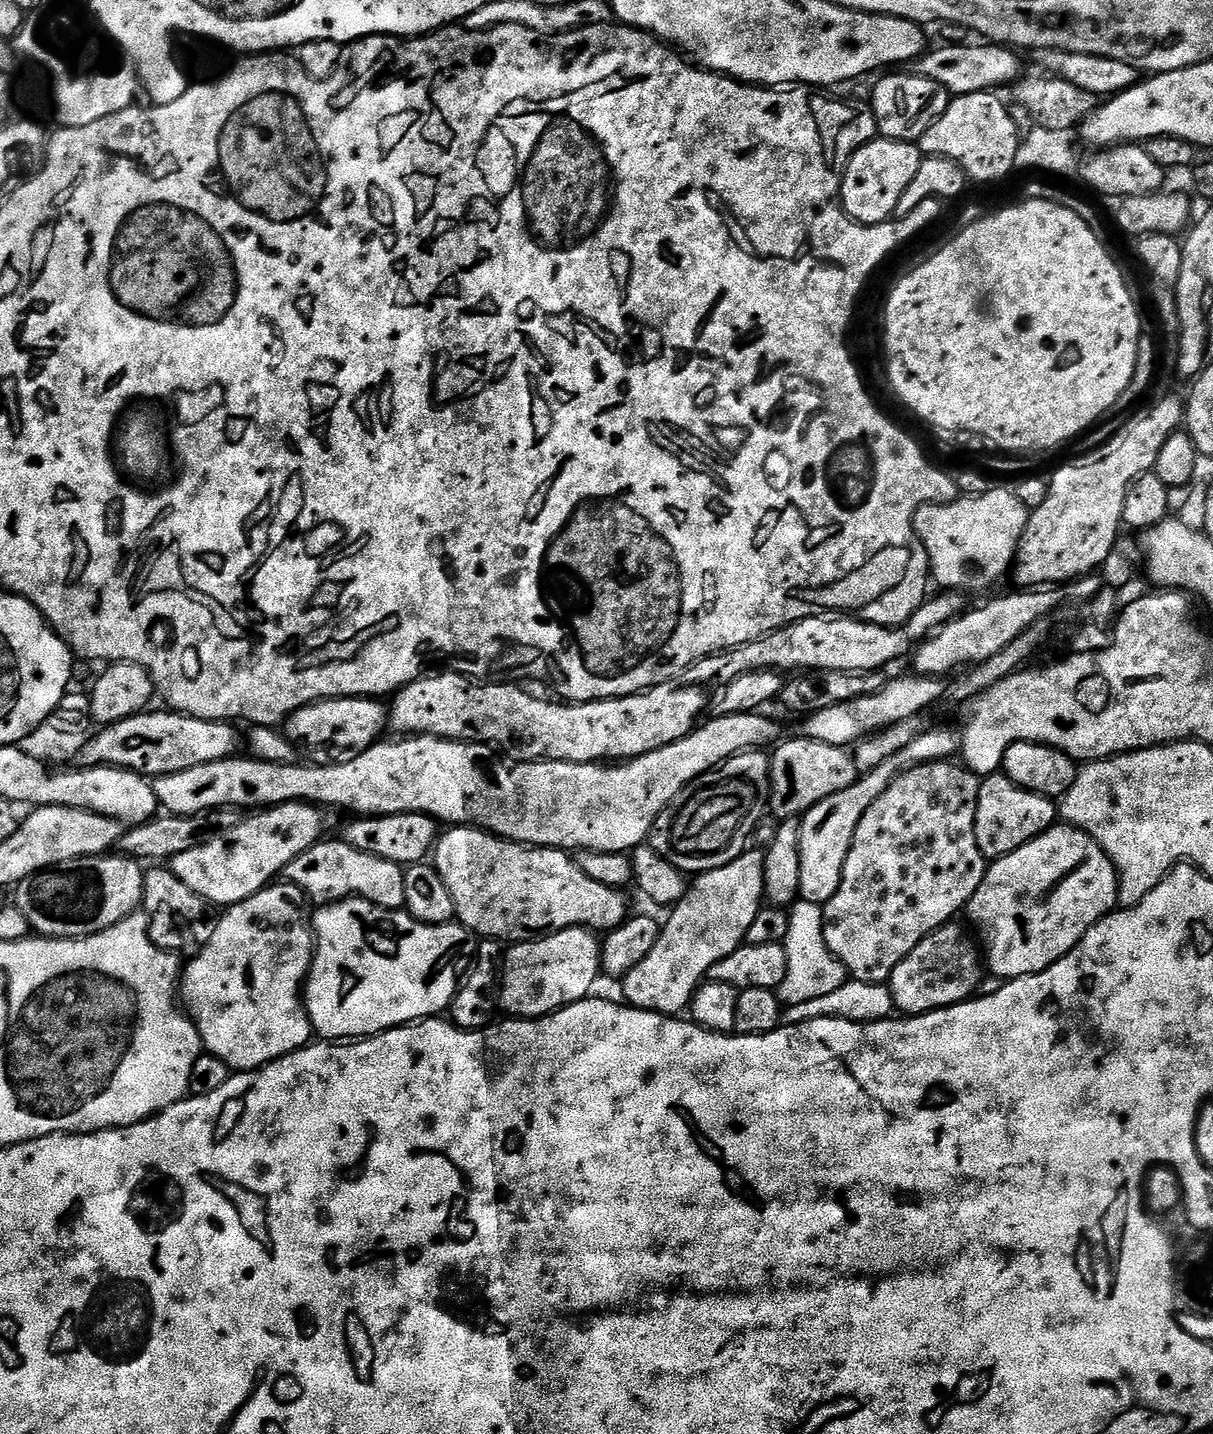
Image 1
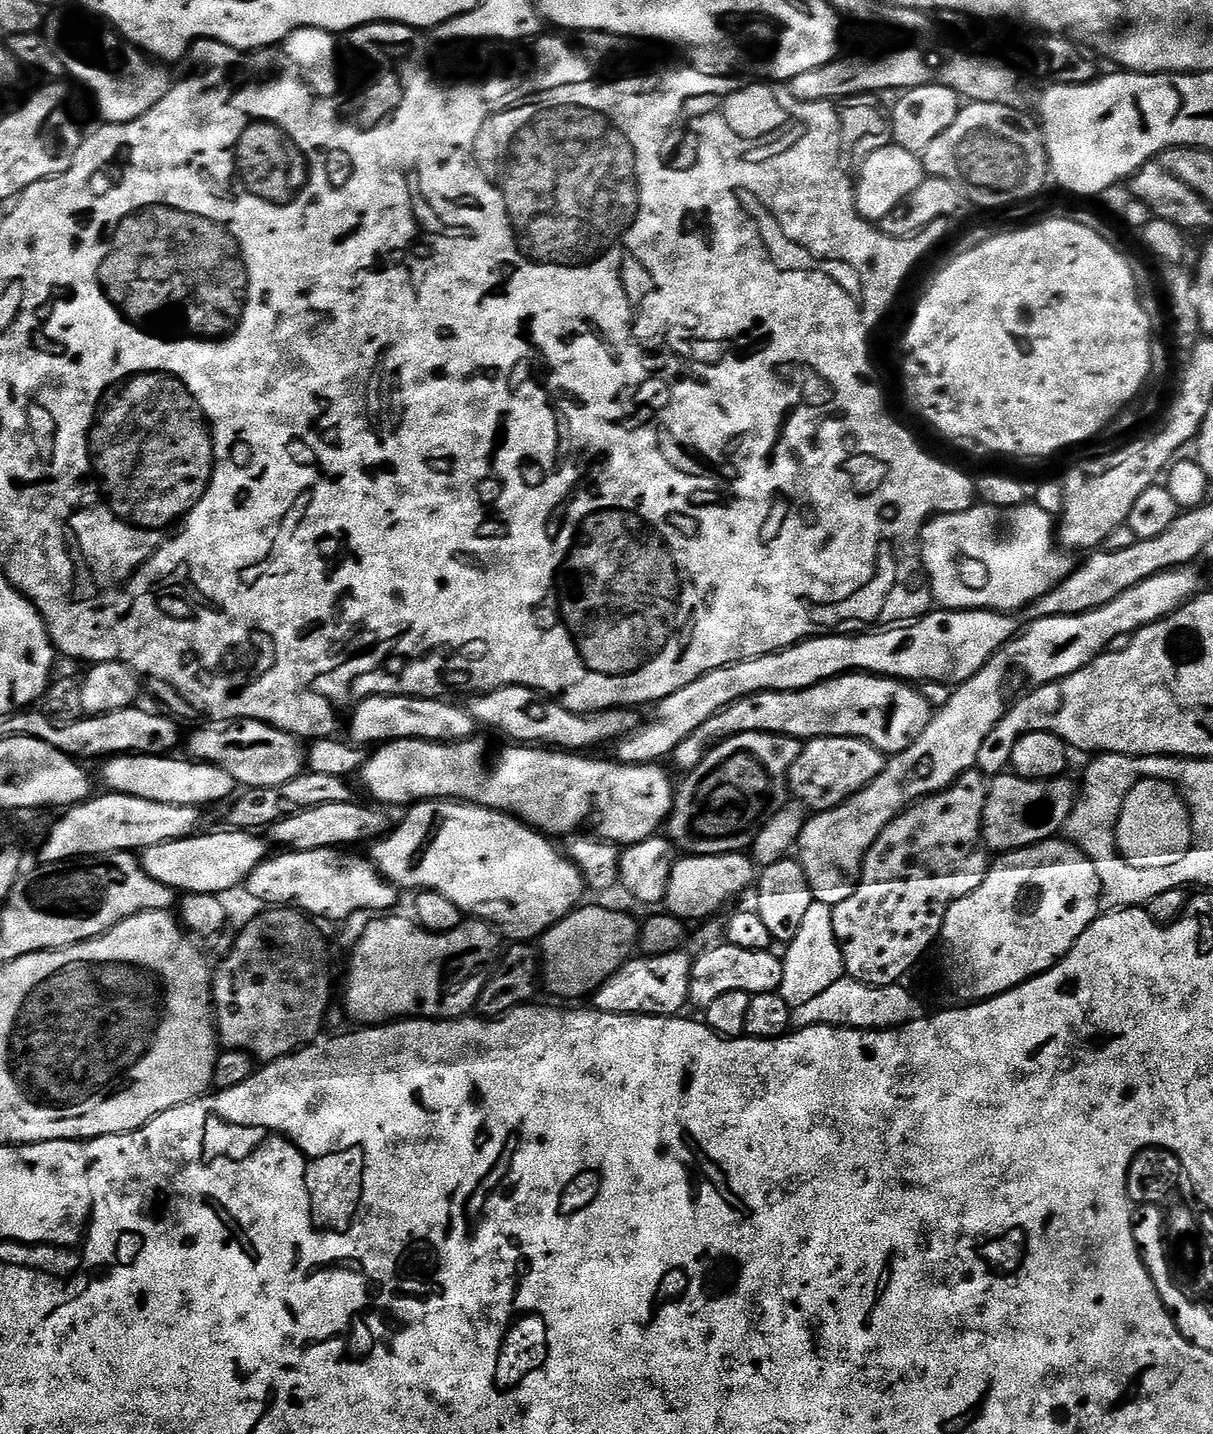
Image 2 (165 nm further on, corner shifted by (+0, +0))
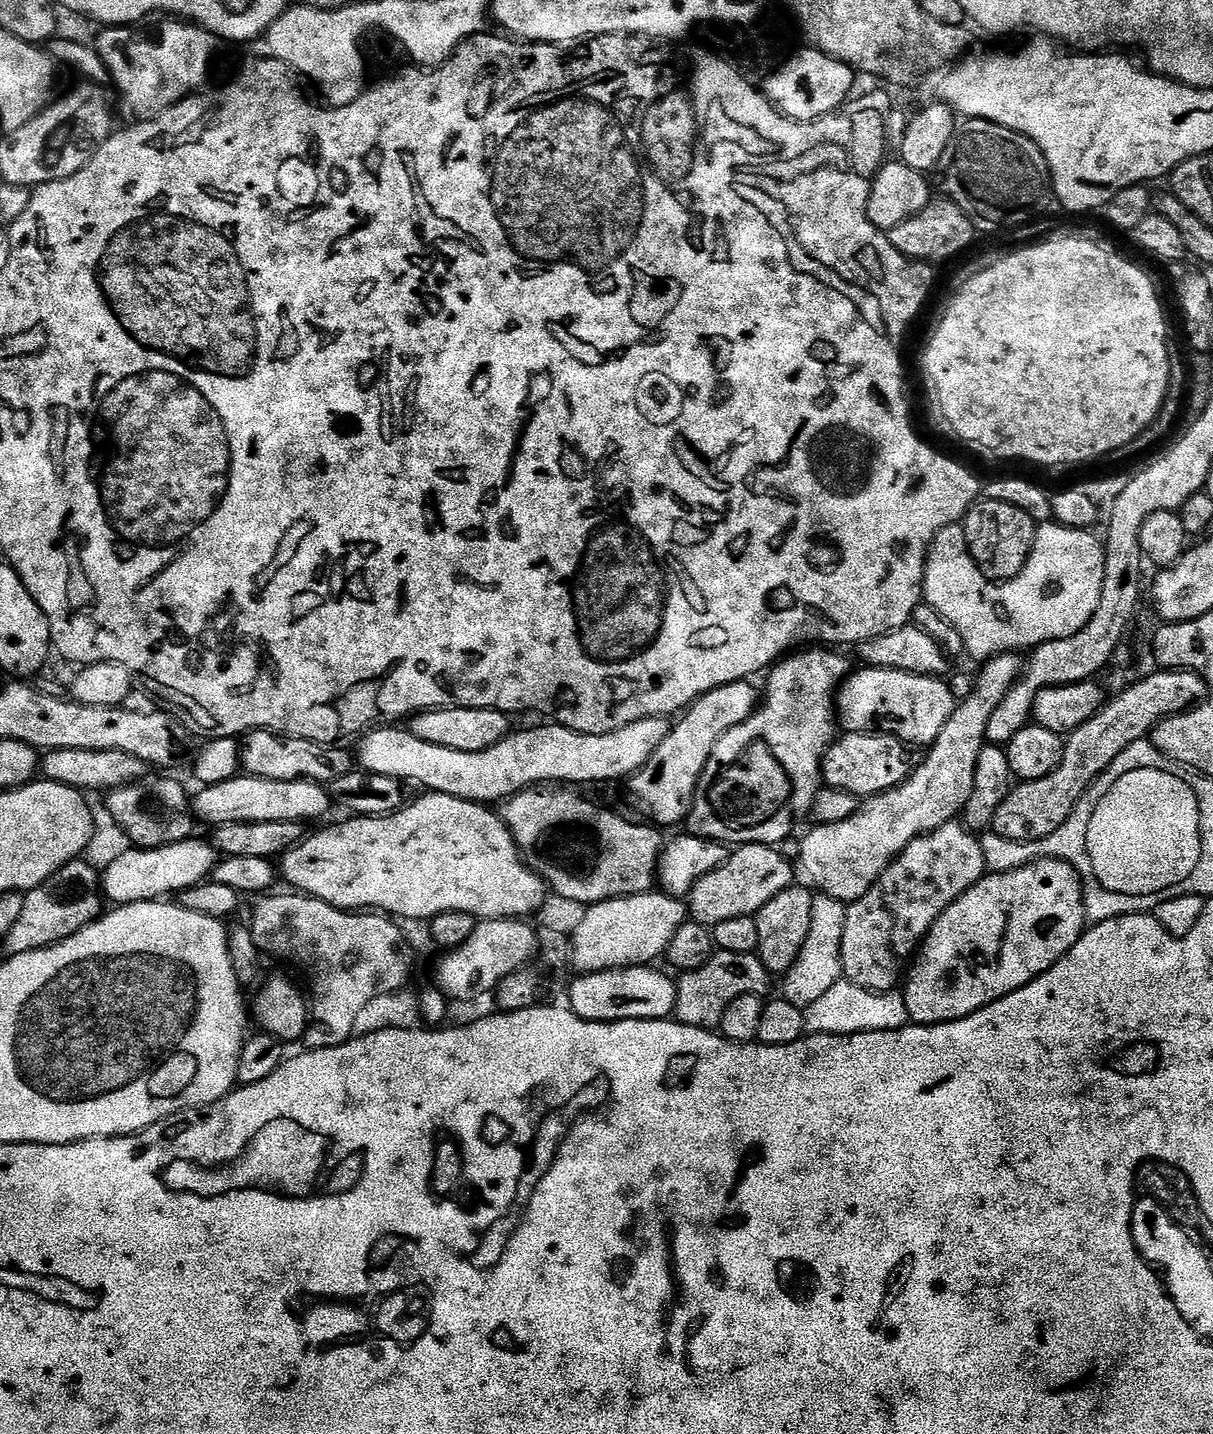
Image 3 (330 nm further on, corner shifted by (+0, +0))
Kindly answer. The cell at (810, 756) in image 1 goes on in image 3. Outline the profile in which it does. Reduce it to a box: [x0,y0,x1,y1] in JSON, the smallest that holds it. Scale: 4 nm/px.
[820,732,914,798]

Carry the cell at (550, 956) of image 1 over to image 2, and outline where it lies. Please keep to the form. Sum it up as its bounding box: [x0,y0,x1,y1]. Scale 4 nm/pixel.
[542,907,638,996]

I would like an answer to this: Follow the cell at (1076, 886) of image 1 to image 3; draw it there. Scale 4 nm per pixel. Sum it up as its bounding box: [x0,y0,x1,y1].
[902,858,1085,1024]

